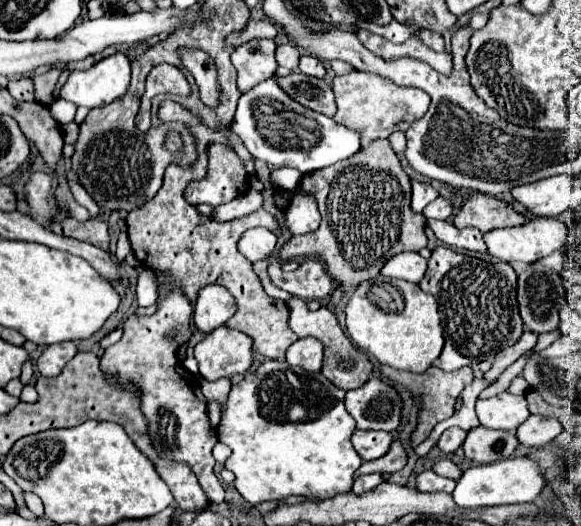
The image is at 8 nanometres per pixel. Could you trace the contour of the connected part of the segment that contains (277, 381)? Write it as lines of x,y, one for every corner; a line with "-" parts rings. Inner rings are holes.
266,360
256,372
246,374
240,384
232,386
222,420
216,428
218,440
232,448
232,456
224,466
234,472
236,490
252,506
288,498
292,494
306,498
332,498
348,492
354,482
352,474
362,464
350,442
354,430
356,424
344,408
344,392
340,388
332,386
322,374
312,374
300,370
300,366
290,366
288,362
278,360

